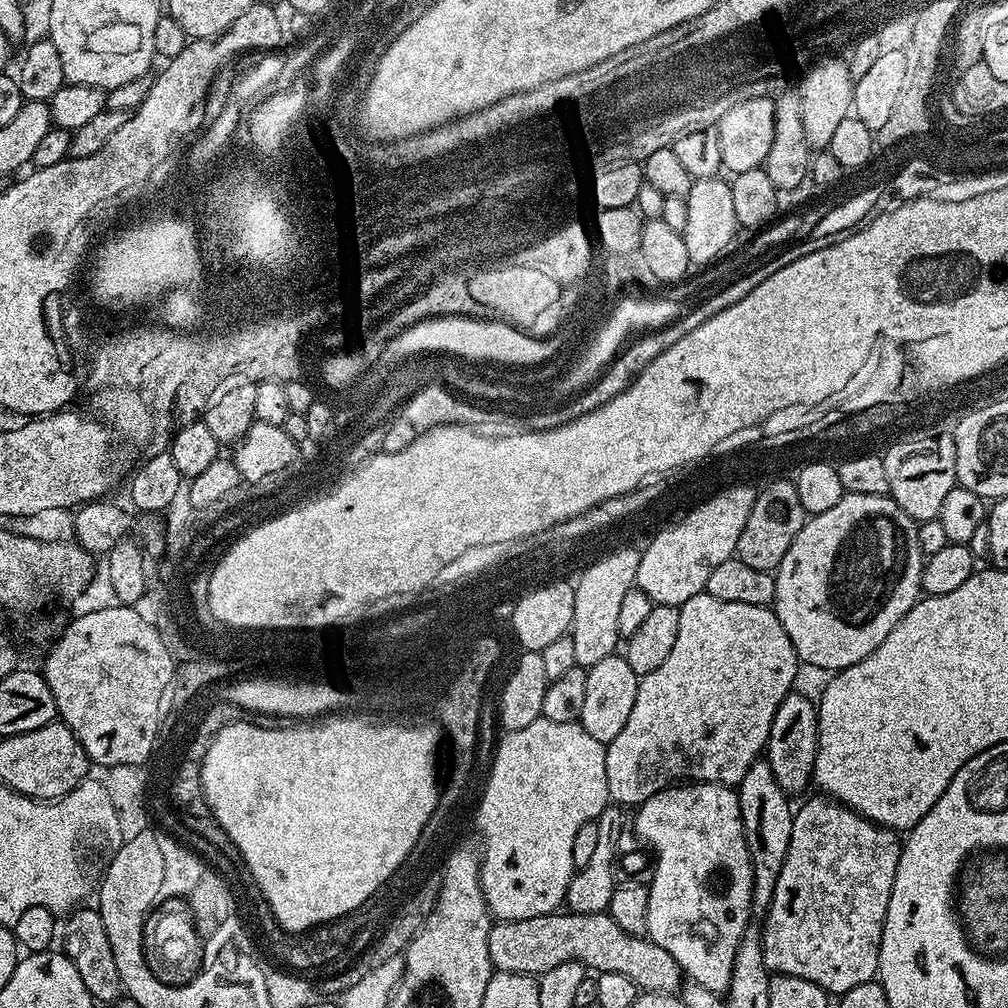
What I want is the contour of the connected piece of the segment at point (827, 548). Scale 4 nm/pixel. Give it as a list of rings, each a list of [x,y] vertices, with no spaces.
[[[845,492],[843,498],[838,502],[838,506],[830,506],[830,510],[822,510],[822,514],[817,516],[808,516],[802,530],[798,530],[798,538],[794,538],[794,542],[790,542],[790,550],[786,550],[786,558],[782,558],[782,562],[776,567],[774,573],[776,577],[774,611],[778,622],[782,622],[782,630],[786,630],[796,655],[805,665],[813,664],[816,668],[825,668],[828,674],[835,674],[862,662],[862,658],[866,658],[874,650],[878,650],[878,646],[882,646],[882,642],[886,642],[886,634],[890,634],[890,630],[894,630],[894,626],[898,626],[898,622],[902,622],[902,618],[914,607],[916,601],[921,599],[920,583],[924,573],[925,559],[922,546],[918,546],[917,521],[912,520],[910,514],[906,514],[906,510],[902,510],[902,506],[894,503],[889,495]]]

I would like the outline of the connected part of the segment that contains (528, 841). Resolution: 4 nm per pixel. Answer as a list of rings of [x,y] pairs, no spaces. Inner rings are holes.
[[[543,718],[530,722],[530,726],[522,726],[522,730],[504,732],[501,737],[500,745],[496,748],[496,757],[492,760],[492,773],[488,776],[488,785],[484,788],[484,797],[480,800],[480,809],[476,812],[476,824],[480,827],[481,838],[484,839],[484,852],[482,848],[482,859],[480,861],[480,885],[482,886],[482,894],[484,895],[484,900],[488,904],[489,913],[491,913],[497,921],[521,920],[522,918],[550,916],[564,904],[564,895],[566,894],[566,890],[570,886],[570,882],[572,881],[573,875],[576,871],[576,867],[574,866],[574,834],[578,834],[578,830],[583,824],[590,824],[599,820],[600,816],[604,812],[604,809],[609,807],[610,804],[608,798],[608,787],[606,786],[606,745],[602,742],[598,742],[598,738],[593,738],[590,734],[586,734],[586,730],[579,722],[574,724],[571,724],[570,722],[550,722],[549,720]]]

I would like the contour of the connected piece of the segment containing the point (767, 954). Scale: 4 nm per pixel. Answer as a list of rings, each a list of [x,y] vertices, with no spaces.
[[[816,794],[813,800],[797,807],[786,862],[782,862],[774,898],[762,920],[760,941],[769,973],[809,980],[829,994],[843,994],[854,990],[854,986],[862,986],[862,982],[876,980],[882,930],[890,906],[890,890],[894,890],[894,874],[898,874],[901,847],[901,837],[893,829],[883,828],[843,804],[829,802],[823,795]]]

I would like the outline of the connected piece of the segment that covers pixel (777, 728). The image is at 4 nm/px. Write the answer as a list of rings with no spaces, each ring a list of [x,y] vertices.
[[[793,690],[782,700],[782,705],[778,706],[778,711],[774,716],[774,722],[770,722],[770,738],[766,749],[766,759],[770,770],[774,770],[774,778],[778,781],[778,786],[787,792],[789,797],[796,798],[799,792],[804,792],[813,783],[814,758],[818,754],[818,722],[817,705],[804,695]]]

